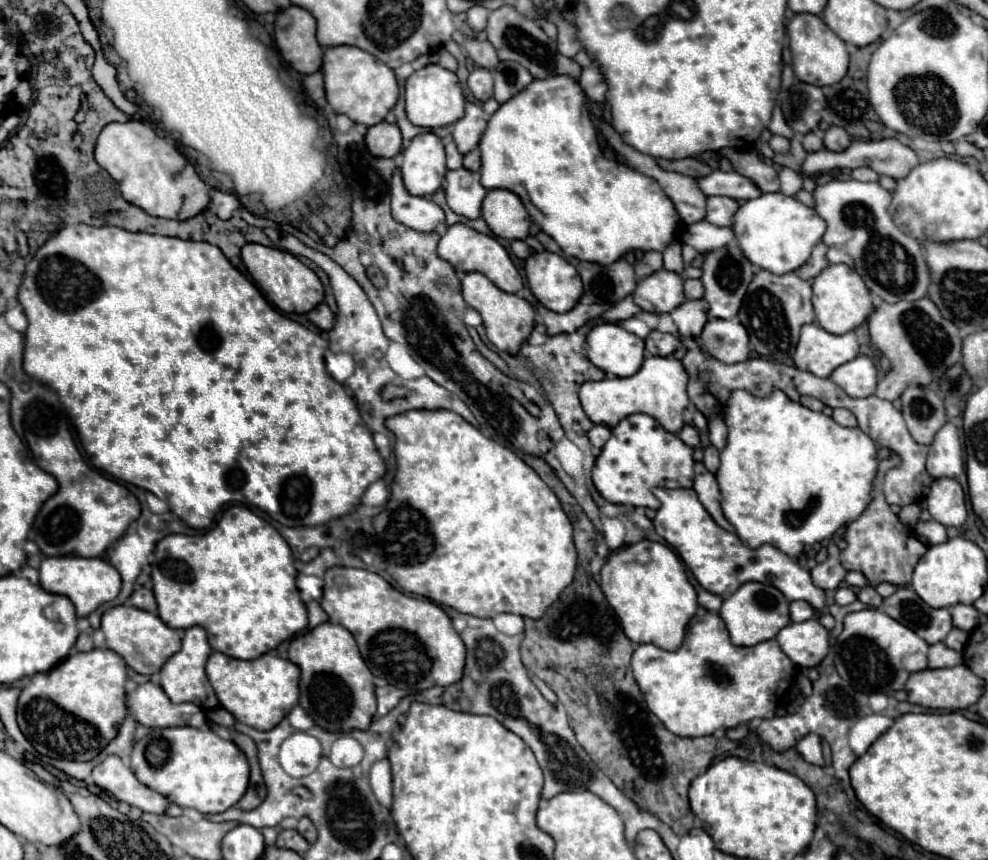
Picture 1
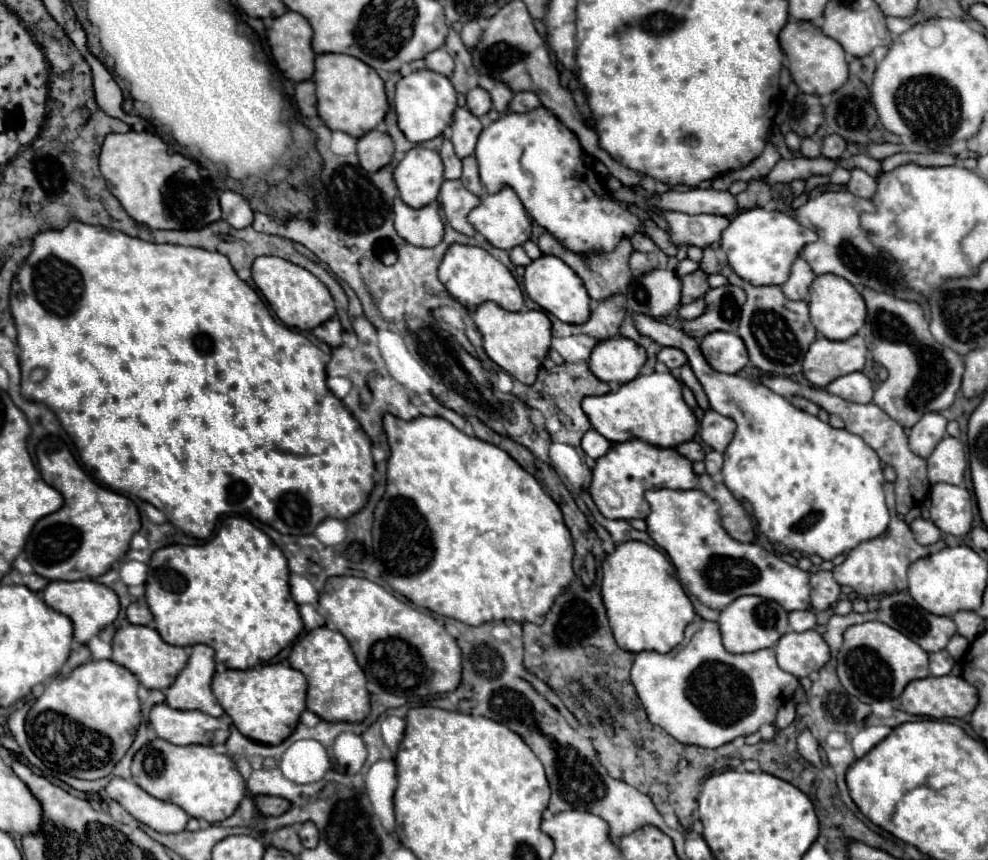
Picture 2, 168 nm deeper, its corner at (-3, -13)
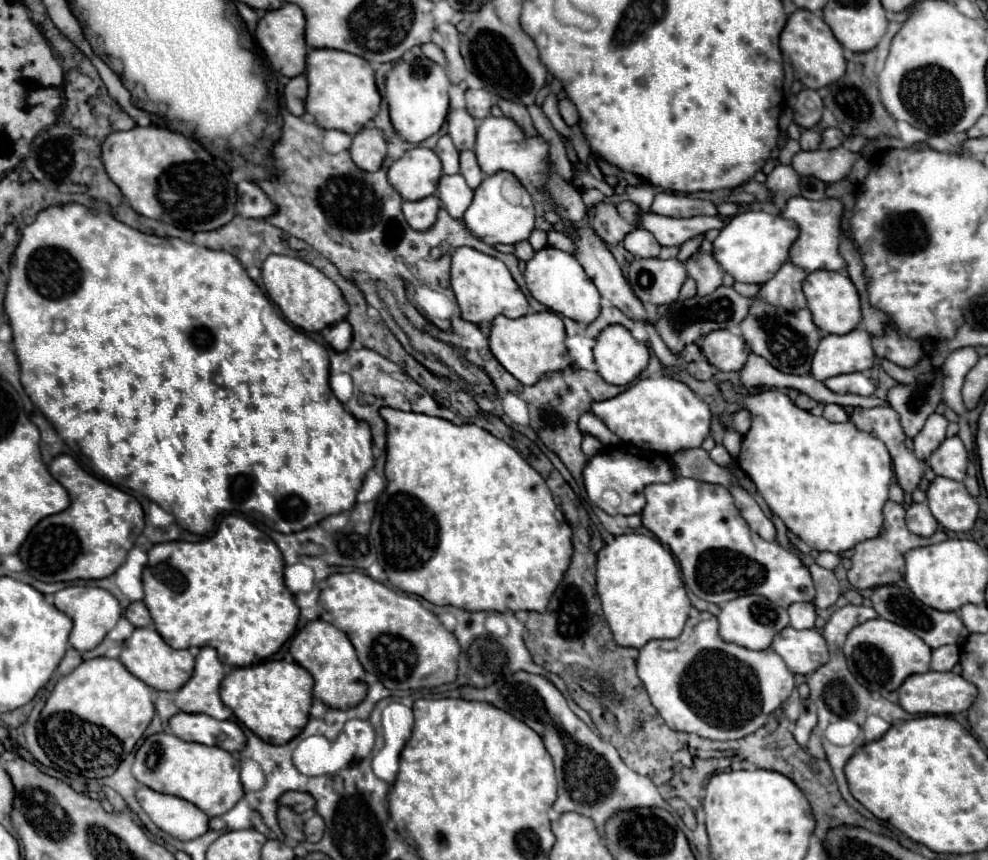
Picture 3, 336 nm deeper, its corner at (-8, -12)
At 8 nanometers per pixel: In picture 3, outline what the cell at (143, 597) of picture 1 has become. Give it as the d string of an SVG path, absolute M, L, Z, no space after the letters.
M142 601L130 603L130 607L124 611L124 617L134 625L134 627L150 627L152 625L152 617L146 609L146 605Z

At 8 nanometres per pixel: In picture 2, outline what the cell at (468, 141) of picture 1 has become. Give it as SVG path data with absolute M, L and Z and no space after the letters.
M457 108L451 124L451 142L455 146L455 154L463 160L475 152L479 134L483 126L477 116L473 116L467 108Z

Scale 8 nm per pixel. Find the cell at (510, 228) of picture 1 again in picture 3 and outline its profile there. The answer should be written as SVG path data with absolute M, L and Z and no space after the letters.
M498 171L494 175L488 175L474 189L474 199L466 209L462 223L474 237L482 239L486 245L518 243L528 239L534 229L534 201L514 175L510 175L508 171Z

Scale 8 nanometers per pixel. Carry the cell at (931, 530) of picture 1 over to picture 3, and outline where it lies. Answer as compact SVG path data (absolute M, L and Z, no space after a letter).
M912 503L906 509L906 525L912 533L922 537L930 537L938 529L938 521L930 515L926 503Z

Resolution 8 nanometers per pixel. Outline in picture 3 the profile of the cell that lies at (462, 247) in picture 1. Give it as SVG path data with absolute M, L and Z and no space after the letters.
M460 247L452 255L452 291L456 295L462 319L482 325L492 323L496 315L506 315L510 319L522 317L528 313L528 301L516 281L512 279L508 267L490 255L484 255L472 247Z

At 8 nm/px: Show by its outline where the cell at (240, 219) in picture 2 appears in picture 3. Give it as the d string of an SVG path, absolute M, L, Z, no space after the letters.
M252 181L238 183L238 203L236 203L238 215L252 217L252 219L264 219L272 211L274 211L272 201L256 183Z

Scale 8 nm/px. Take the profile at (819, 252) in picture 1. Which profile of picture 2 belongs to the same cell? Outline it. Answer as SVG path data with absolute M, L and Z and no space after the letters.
M797 258L793 264L793 272L785 284L781 284L781 290L791 300L807 300L809 298L809 284L815 280L815 272L805 264L803 258Z

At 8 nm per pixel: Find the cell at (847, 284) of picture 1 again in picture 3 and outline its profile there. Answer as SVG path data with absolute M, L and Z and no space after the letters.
M812 271L806 275L806 279L802 283L802 291L806 295L812 319L822 331L834 333L834 335L844 335L846 331L852 331L854 327L858 327L858 323L862 319L860 297L858 297L854 283L850 281L850 277L846 273L842 273L842 271Z

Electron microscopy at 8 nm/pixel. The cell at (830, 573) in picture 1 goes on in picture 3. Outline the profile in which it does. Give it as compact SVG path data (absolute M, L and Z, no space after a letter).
M812 563L810 567L812 579L814 579L814 587L816 587L816 597L814 597L814 605L820 609L828 609L830 605L836 603L836 599L840 597L840 583L834 577L834 573L830 569L824 569L816 563Z

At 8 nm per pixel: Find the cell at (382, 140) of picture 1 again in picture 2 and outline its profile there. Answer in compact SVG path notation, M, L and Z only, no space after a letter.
M371 130L371 132L367 132L365 136L359 138L357 154L359 154L361 166L367 172L377 172L383 166L391 164L391 160L393 160L393 154L395 154L393 138L385 132Z

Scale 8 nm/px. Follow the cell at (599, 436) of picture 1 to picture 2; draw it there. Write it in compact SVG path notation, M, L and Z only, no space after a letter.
M589 430L585 436L583 436L583 440L581 440L581 448L583 448L583 452L587 454L587 456L591 456L591 458L601 458L609 448L611 448L611 442L609 440L605 440L599 432L595 432L595 430Z

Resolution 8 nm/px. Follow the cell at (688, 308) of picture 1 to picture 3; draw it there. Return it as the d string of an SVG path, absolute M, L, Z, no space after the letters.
M698 249L684 263L686 263L688 275L698 285L698 295L708 295L722 285L722 269L710 253L704 253Z

